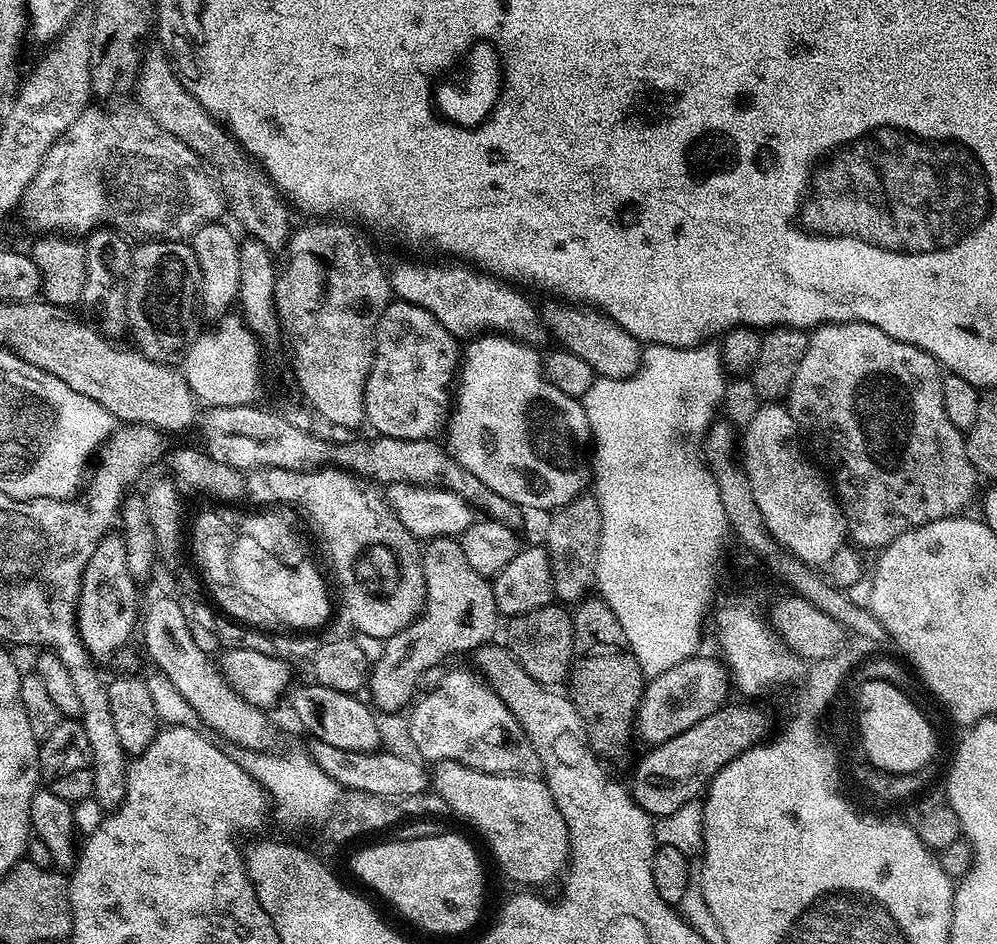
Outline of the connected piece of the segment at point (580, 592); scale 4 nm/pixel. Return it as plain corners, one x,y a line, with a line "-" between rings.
581,494
565,508
555,509
547,520
548,529
544,532
543,543
550,558
552,591
561,605
575,606
593,591
596,582
596,552
600,548
602,530
600,507
595,495

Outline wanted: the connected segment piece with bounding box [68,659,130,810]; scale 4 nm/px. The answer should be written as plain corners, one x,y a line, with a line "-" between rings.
91,659
84,664
72,664
68,670
81,702
78,719
86,730
86,739
90,742
90,754
94,758
92,796
101,809
115,810
124,801
130,760
122,750
122,742
118,742
118,733
114,731
114,718
110,715
108,684
100,677
100,672

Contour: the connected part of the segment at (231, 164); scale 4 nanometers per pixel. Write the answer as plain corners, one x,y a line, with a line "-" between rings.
155,46
147,53
143,53
140,61
139,72
136,73
134,95
138,103
139,111
144,112
166,134
174,134
190,150
194,150
205,165
214,167
214,175
220,185
221,192
230,201
230,216
237,220
248,231
251,239
262,242
262,246
268,248
273,254
283,253
288,246
290,227
288,228
289,205
282,197
280,190
269,179
267,172
253,160
240,144
233,139
231,133
219,120
214,119
204,109
202,102
194,98
182,86
182,82
176,77
176,69
168,59
165,49

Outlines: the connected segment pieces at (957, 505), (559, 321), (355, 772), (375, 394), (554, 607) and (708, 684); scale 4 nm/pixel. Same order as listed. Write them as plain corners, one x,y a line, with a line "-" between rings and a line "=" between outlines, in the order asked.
863,322
822,324
809,335
806,354
802,354
798,374
794,374
792,389
788,391
786,397
786,407
791,412
803,439
805,436
809,446
816,451
817,458
815,457
815,459
823,465
826,472
826,467
828,467
829,473
827,472
827,475
830,477
835,499
844,512
846,532
853,545
859,546
861,549
883,550
895,542
904,532
909,532
911,528
921,528
923,524
948,520
951,516
961,515
965,511
963,508
971,502
972,495
976,492
978,473
966,454
965,433
958,431
950,423
950,418
946,418
946,410
942,406
943,381
942,369
935,358
923,352
918,346
907,344
898,338
890,338
890,334
878,330
878,326
870,326
=
549,300
541,305
541,320
545,329
561,343
565,351
578,355
589,365
597,377
624,380
632,377
640,368
642,355
641,343
633,338
628,331
622,330
599,309
579,306
558,300
=
313,739
312,760
319,771
330,774
341,789
355,792
365,792
372,795
384,795
399,798
406,795
416,795
427,792
430,788
430,772
419,759
411,760
408,756
399,756
396,752
355,752
354,750
338,750
338,746
330,746
330,742
=
399,298
393,299
388,307
384,309
380,315
380,321
376,327
376,353
372,356
372,369
368,375
368,381
364,387
364,414
367,423
376,427
375,431
382,436
390,438
402,438
403,440
427,440
435,437
436,431
445,427
446,421
450,415
450,405
454,400
454,381
458,376
458,365
462,360
462,348
457,337
450,334
450,330
446,330
446,326
442,326
442,322
438,322
438,318
434,318
434,314
430,314
422,306
414,306
410,302
=
553,602
521,616
507,617
496,629
495,643
507,648
530,678
545,686
556,686
559,680
567,681
574,668
572,633
572,612
=
697,654
686,659
678,666
647,681
634,727
635,735
641,736
645,745
655,746
666,742
682,734
682,730
690,730
690,726
702,722
702,718
725,707
729,699
730,673
719,659
716,661
704,655

